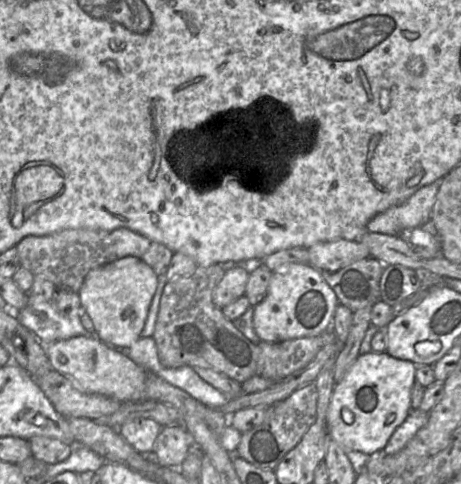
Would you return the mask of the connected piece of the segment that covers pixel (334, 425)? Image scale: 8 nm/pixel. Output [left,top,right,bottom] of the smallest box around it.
[326,352,416,461]

